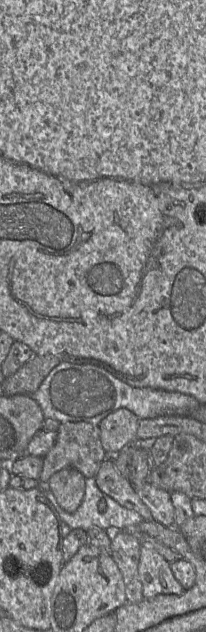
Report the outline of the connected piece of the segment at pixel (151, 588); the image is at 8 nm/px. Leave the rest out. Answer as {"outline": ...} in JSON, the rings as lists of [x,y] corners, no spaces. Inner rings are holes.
{"outline":[[[141,545],[138,574],[143,586],[144,599],[159,594],[181,595],[185,592],[176,580],[170,564],[152,547]]]}

